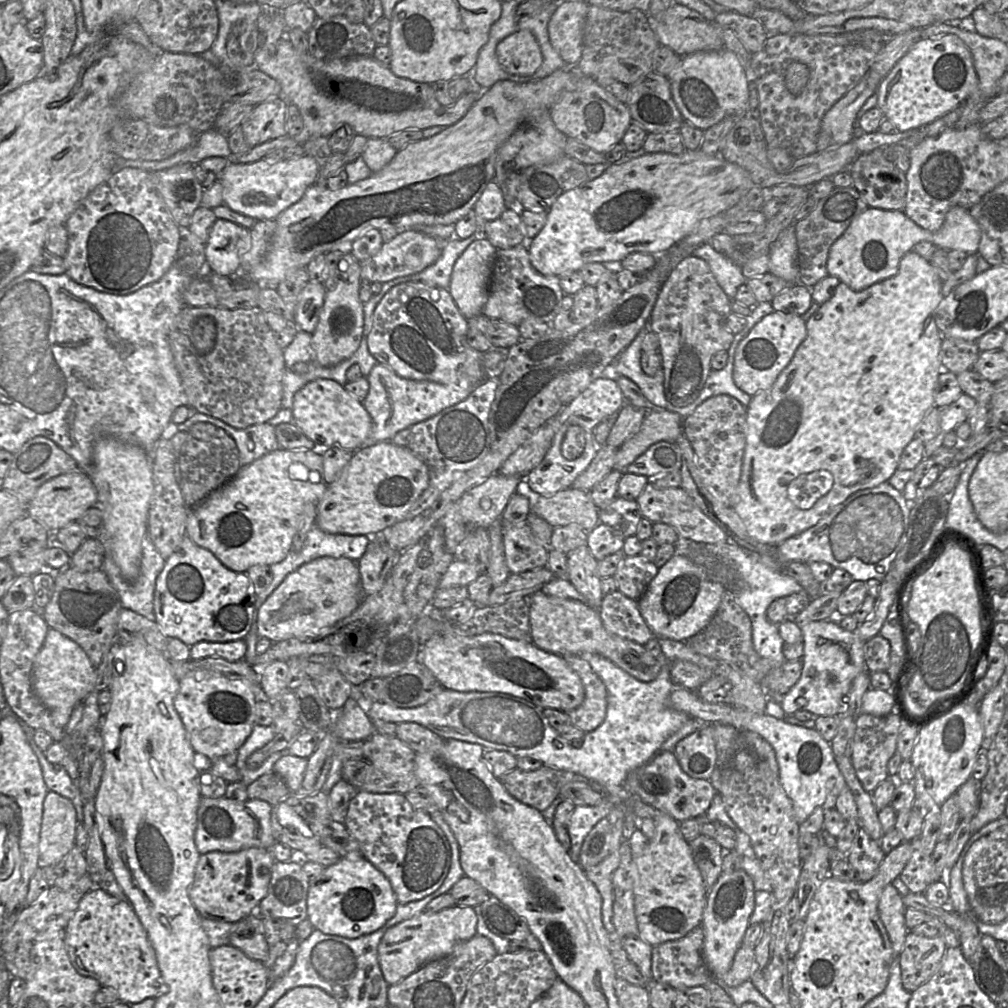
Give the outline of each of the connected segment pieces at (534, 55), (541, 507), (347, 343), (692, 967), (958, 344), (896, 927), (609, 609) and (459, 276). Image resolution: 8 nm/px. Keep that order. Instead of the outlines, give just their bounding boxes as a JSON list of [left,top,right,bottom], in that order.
[[496,29,543,76],[532,487,600,533],[312,251,364,367],[651,926,713,989],[941,337,980,374],[878,884,909,954],[598,590,654,646],[448,235,496,319]]

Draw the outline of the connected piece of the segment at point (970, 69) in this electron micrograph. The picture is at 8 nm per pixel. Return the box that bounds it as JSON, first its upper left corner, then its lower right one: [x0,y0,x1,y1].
[877,36,978,132]

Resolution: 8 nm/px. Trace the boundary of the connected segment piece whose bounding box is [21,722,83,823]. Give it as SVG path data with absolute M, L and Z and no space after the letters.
M21 722L22 729L27 741L38 758L45 784L49 791L70 800L76 810L76 817L79 823L83 822L83 803L80 790L61 765L53 765L48 762L45 753L35 744L33 740L34 731L26 723Z

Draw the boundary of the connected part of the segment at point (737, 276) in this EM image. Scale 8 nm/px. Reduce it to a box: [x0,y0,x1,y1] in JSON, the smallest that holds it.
[691,242,747,299]

